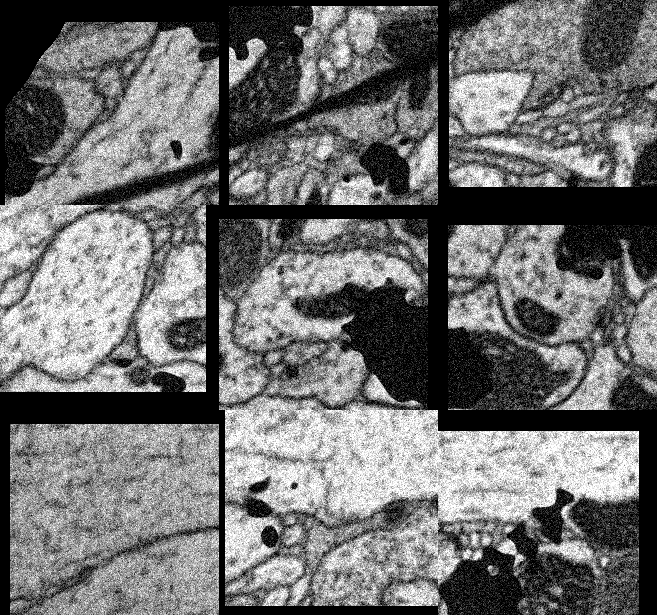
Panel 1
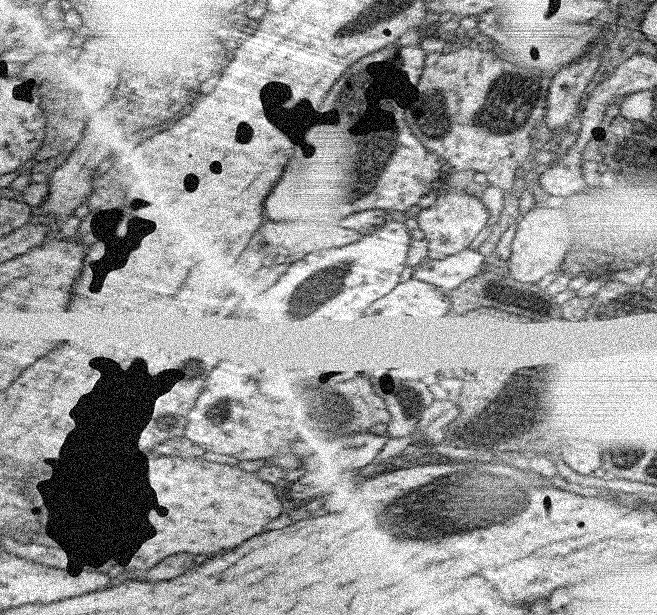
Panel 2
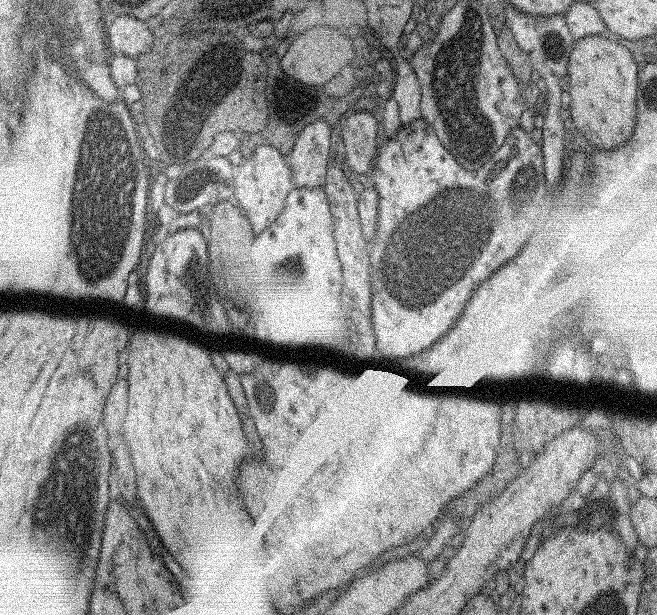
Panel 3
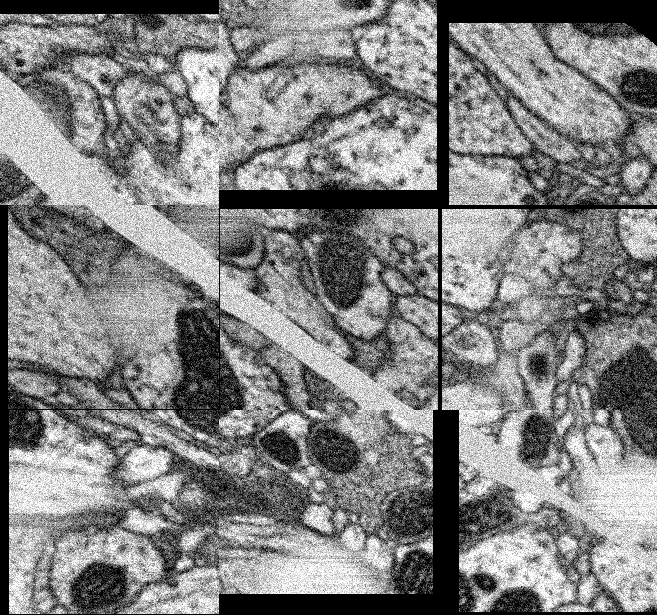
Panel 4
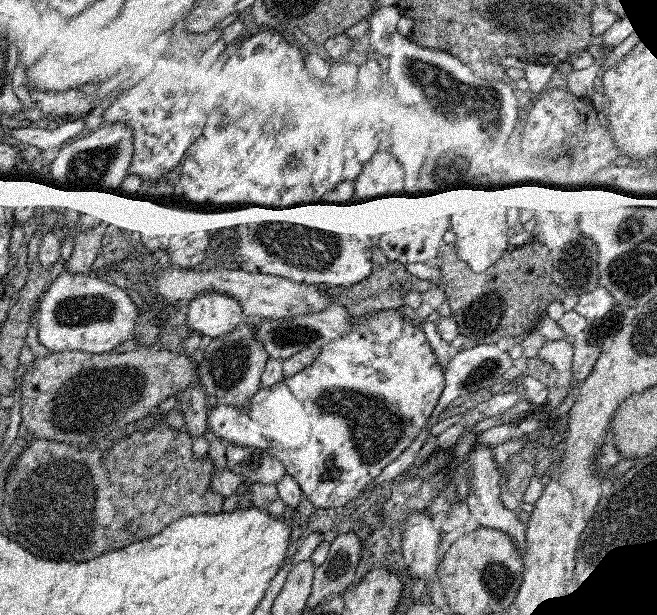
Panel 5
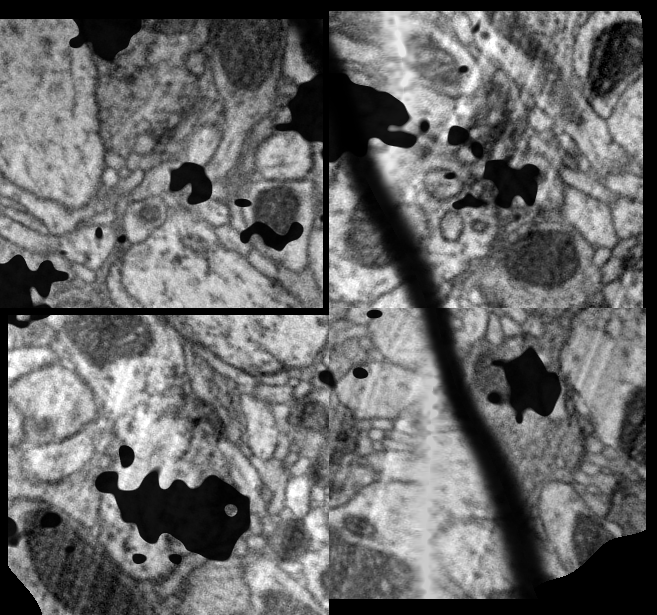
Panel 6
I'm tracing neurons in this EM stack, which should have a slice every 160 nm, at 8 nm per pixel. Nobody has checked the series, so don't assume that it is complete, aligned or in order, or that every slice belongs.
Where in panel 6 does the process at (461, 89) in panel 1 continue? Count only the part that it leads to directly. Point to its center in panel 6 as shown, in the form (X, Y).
(376, 388)

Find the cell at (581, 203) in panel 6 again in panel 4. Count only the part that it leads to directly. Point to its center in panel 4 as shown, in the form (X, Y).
(542, 137)

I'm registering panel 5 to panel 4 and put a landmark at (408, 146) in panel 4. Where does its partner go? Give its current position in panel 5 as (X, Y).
(230, 162)

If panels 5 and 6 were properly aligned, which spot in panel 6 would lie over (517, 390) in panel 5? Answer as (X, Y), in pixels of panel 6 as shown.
(232, 452)

